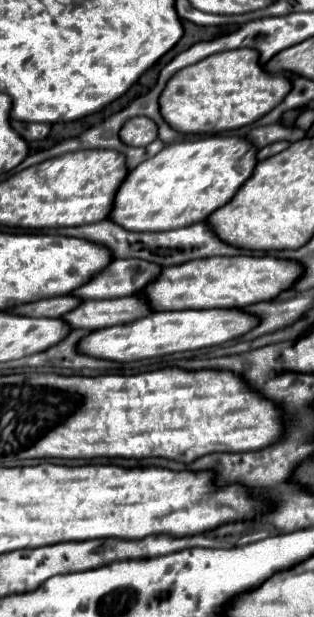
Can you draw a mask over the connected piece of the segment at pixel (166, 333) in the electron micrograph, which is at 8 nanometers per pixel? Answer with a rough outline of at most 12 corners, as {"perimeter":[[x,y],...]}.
{"perimeter":[[241,310],[157,312],[93,330],[79,352],[133,362],[219,346]]}

